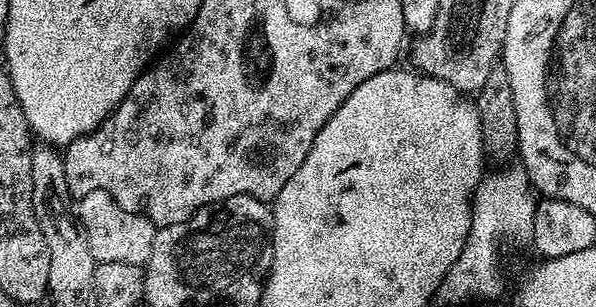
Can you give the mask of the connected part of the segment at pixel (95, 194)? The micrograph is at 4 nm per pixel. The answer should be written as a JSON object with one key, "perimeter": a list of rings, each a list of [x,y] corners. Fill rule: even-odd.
{"perimeter":[[[91,190],[91,194],[80,197],[75,204],[75,215],[97,264],[127,262],[144,266],[149,263],[157,228],[146,216],[123,210],[123,206],[119,206],[119,202],[115,202],[115,198],[103,190]]]}

